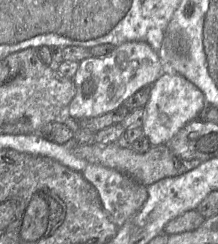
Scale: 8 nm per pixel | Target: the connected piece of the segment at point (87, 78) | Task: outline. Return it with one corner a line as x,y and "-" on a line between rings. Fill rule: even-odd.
125,42
106,57
90,56
79,62
73,77
76,94
65,113
79,120
113,111
142,87
151,86
163,73
164,64
159,54
145,42

